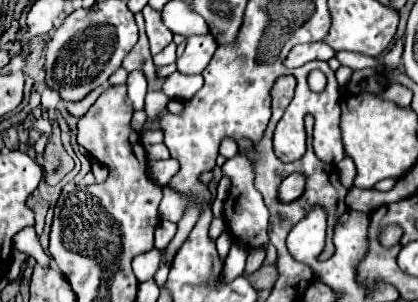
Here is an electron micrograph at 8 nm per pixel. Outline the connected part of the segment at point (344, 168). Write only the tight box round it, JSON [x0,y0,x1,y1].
[338,156,356,190]

